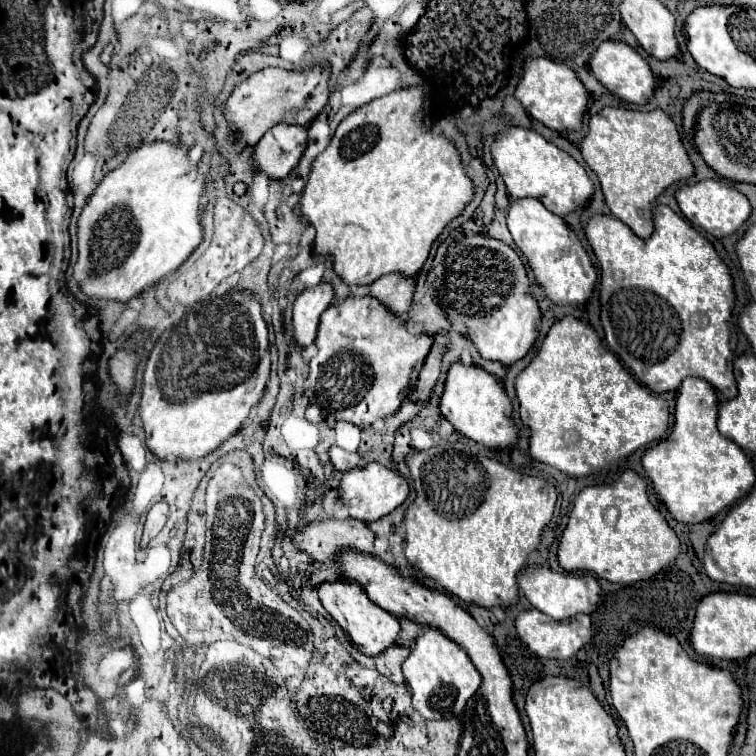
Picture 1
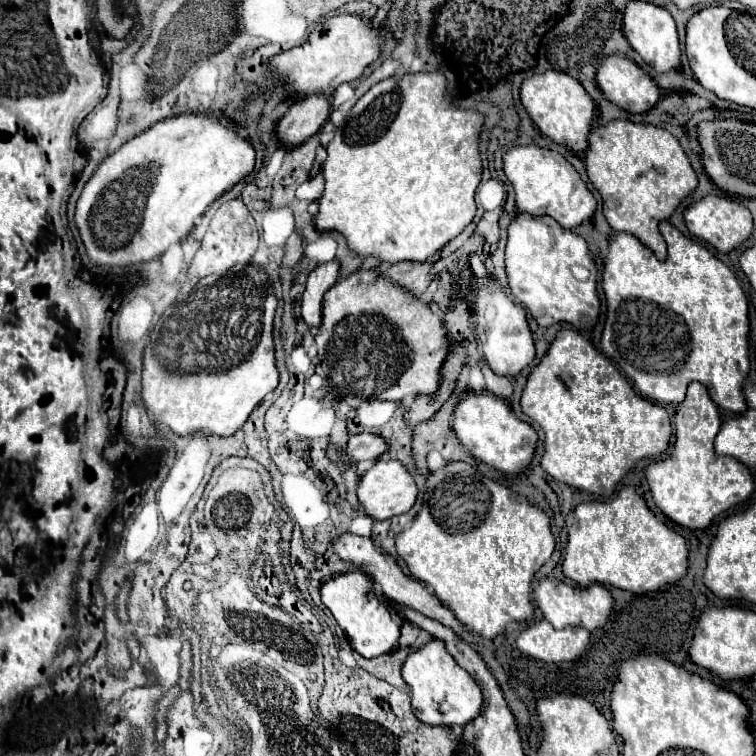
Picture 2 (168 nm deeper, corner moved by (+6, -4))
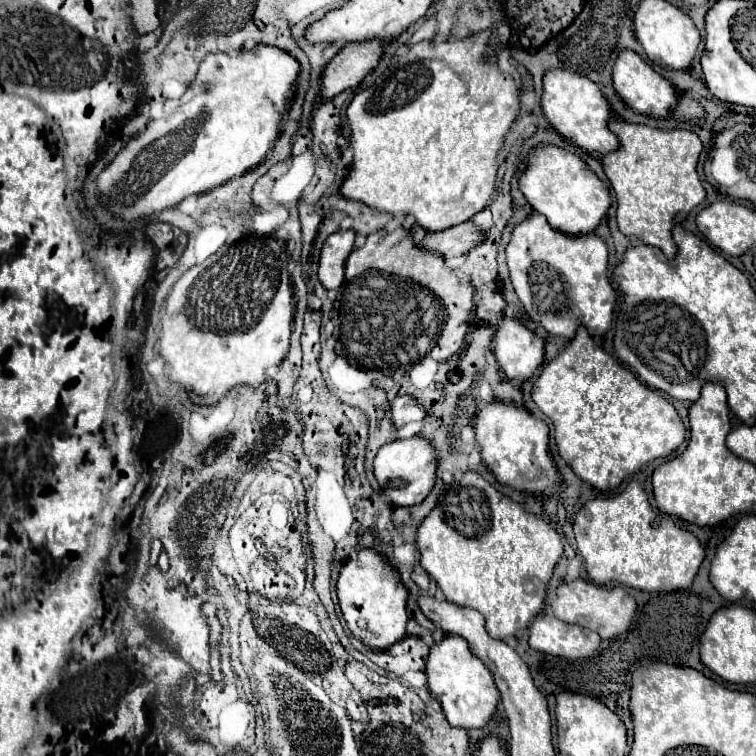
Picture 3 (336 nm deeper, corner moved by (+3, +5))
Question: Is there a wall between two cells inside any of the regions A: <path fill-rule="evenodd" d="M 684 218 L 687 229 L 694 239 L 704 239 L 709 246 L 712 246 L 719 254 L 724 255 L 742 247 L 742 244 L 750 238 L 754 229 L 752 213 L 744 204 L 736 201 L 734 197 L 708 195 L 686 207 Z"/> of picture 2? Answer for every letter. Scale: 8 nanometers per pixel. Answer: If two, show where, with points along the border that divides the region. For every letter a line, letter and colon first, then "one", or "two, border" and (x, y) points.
A: one

